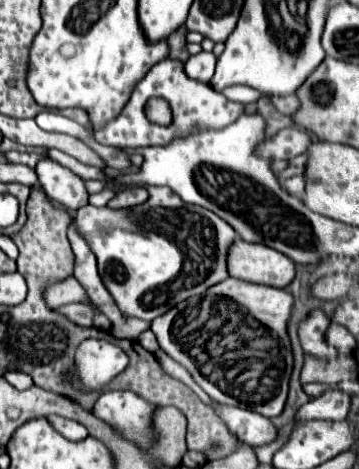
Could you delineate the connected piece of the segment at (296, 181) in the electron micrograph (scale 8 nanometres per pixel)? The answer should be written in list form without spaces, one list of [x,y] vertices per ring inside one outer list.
[[[293,176],[293,178],[287,178],[283,184],[285,184],[285,190],[287,190],[289,194],[301,196],[301,194],[305,192],[307,180],[305,180],[305,176]]]

